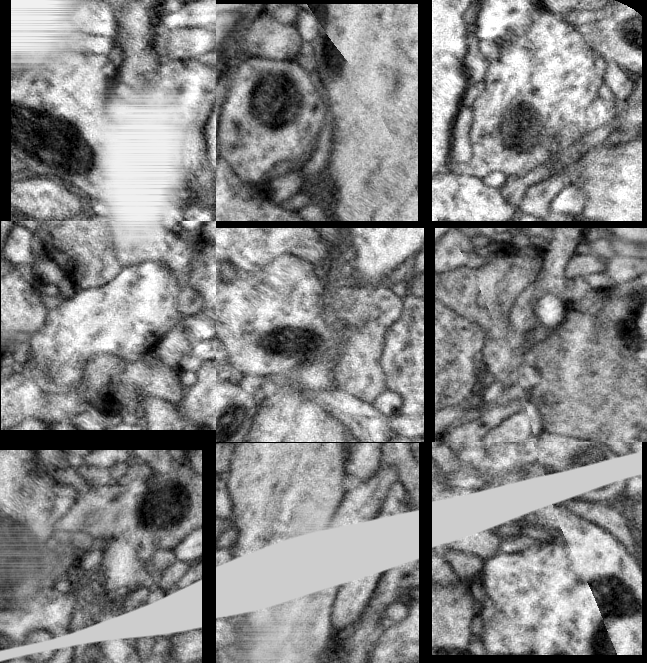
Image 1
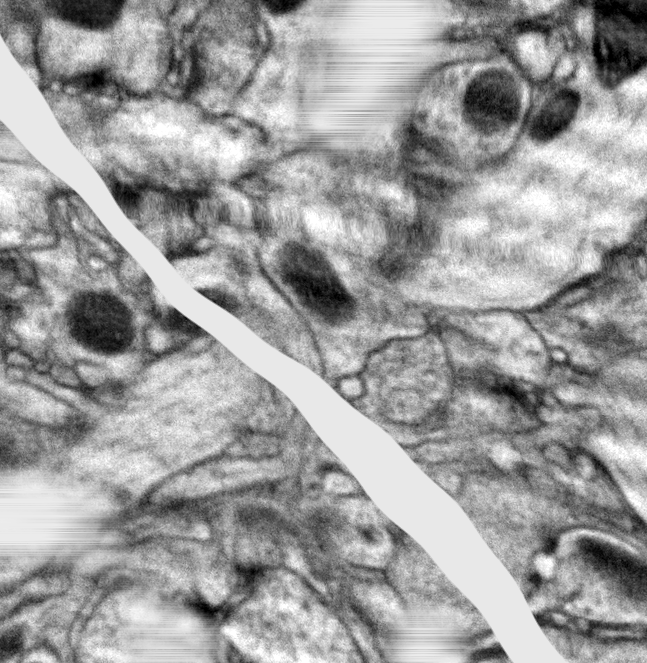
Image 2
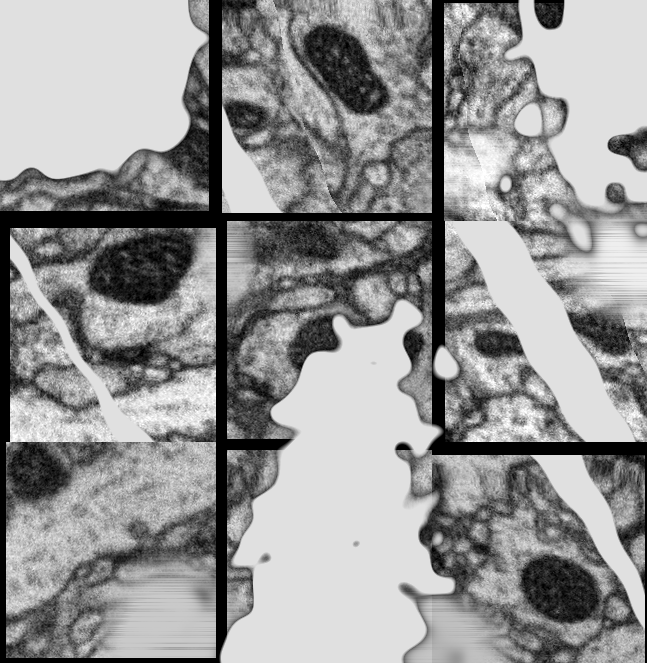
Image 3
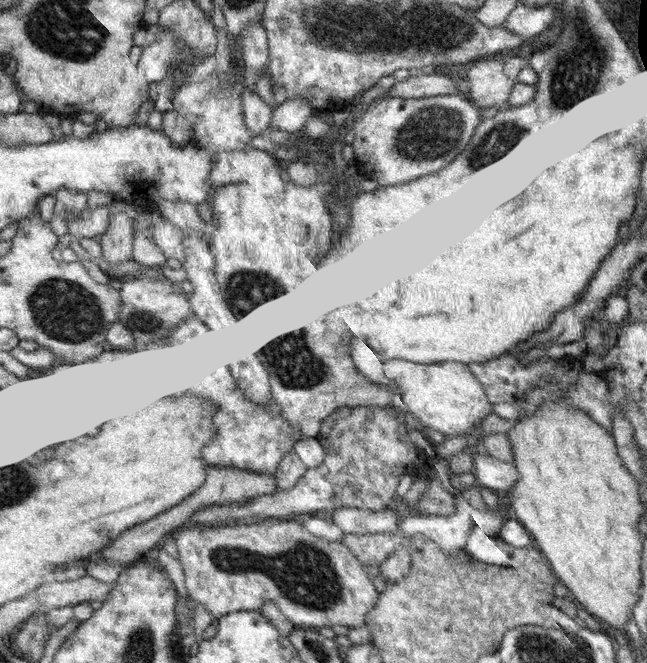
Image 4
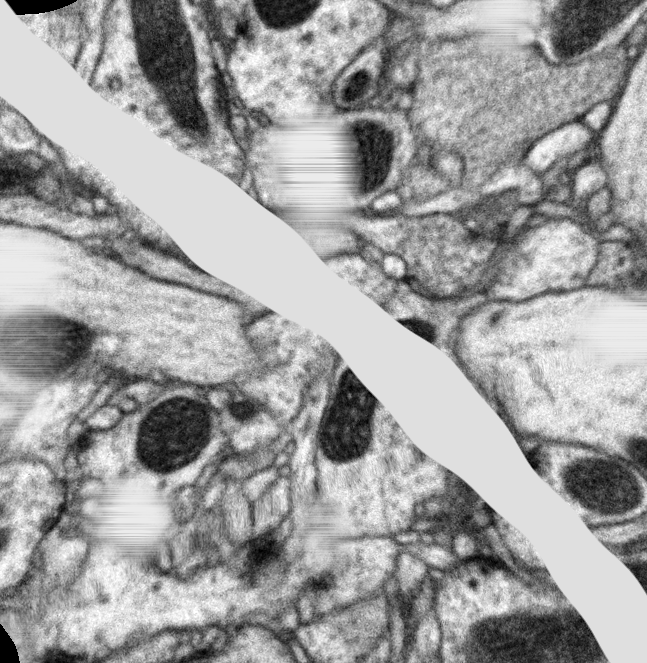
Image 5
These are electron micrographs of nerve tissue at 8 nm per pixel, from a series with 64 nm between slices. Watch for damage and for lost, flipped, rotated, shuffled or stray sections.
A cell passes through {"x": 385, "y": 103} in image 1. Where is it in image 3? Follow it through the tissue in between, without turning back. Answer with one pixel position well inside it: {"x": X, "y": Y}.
{"x": 427, "y": 409}

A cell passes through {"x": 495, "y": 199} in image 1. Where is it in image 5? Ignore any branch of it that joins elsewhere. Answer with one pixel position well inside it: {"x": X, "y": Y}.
{"x": 558, "y": 254}

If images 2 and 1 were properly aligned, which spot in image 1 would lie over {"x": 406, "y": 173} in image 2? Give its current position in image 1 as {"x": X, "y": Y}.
{"x": 271, "y": 210}

